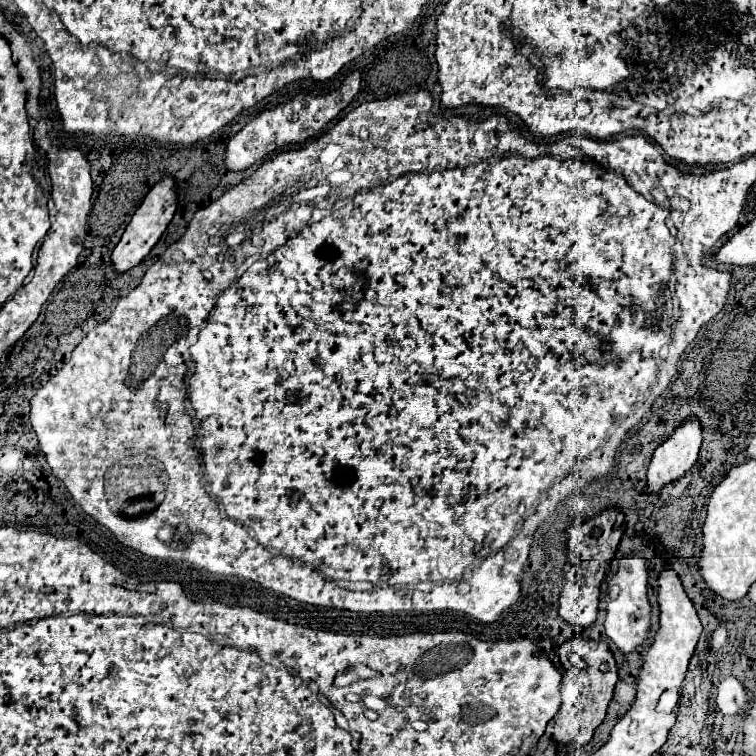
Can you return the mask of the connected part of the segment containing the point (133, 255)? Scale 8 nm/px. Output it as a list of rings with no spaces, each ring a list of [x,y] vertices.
[[[163,179],[147,193],[147,203],[141,203],[141,207],[137,209],[137,215],[133,215],[131,223],[127,225],[121,241],[115,245],[115,249],[111,253],[111,263],[113,263],[115,273],[125,273],[125,271],[137,267],[149,255],[149,251],[153,249],[153,245],[159,241],[165,227],[169,225],[169,221],[175,213],[175,207],[177,207],[177,199],[175,199],[173,179]]]

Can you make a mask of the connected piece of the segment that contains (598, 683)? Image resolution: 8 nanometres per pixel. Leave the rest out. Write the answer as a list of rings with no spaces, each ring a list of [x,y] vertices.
[[[575,637],[559,647],[559,657],[563,665],[563,675],[575,679],[575,683],[581,687],[581,697],[573,709],[561,709],[553,719],[553,741],[557,745],[569,745],[579,743],[587,745],[593,737],[593,731],[601,725],[605,719],[607,705],[613,697],[613,687],[617,683],[617,667],[615,659],[605,643],[589,641],[583,637]]]

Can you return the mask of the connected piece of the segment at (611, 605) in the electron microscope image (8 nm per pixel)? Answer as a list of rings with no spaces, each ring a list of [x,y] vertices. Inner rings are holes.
[[[623,557],[613,579],[607,587],[607,619],[605,633],[607,637],[623,651],[623,655],[639,649],[649,635],[651,627],[651,603],[647,599],[647,565],[643,557]]]

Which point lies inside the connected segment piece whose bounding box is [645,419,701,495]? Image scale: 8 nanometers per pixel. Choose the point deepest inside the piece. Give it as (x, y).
(672, 459)

